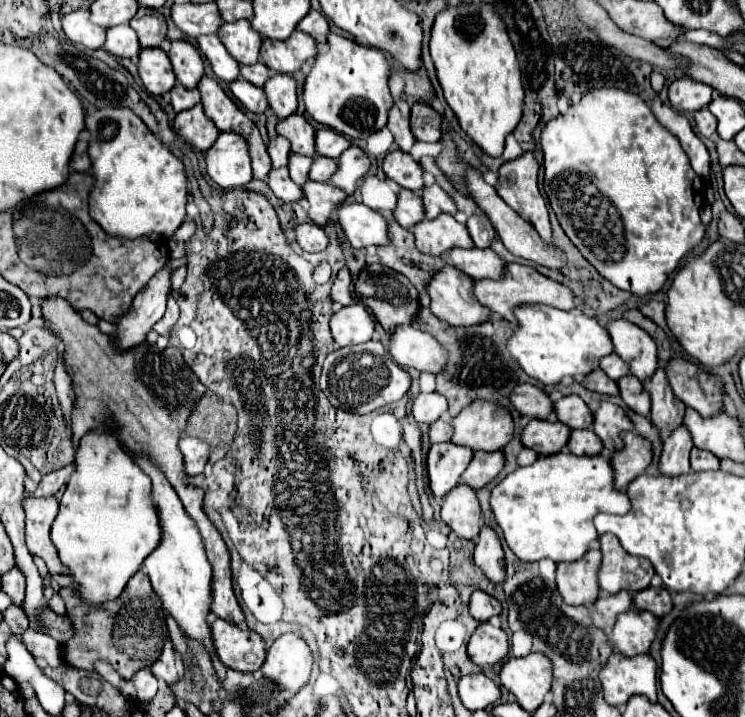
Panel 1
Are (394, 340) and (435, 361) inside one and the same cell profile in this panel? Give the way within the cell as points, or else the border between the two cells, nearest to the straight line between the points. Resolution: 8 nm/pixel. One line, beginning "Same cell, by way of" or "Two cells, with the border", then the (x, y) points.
Same cell, by way of (417, 341)

